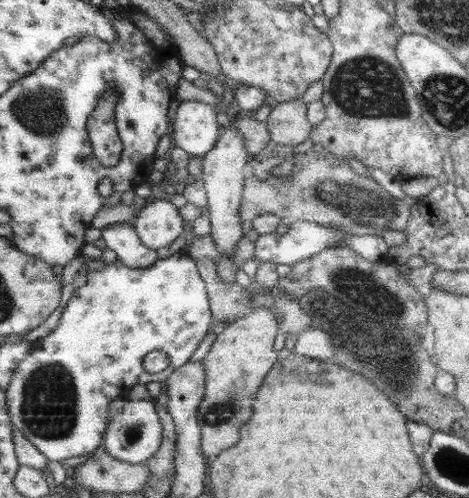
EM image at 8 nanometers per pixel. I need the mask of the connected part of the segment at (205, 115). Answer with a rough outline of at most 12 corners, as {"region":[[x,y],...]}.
{"region":[[181,102],[172,144],[201,157],[217,146],[218,106]]}

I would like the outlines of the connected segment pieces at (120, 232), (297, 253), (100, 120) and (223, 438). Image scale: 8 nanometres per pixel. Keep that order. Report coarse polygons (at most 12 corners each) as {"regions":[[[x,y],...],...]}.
{"regions":[[[127,223],[101,230],[123,264],[151,268],[157,252]],[[295,221],[259,235],[257,263],[295,264],[344,246],[343,232]],[[117,83],[99,98],[87,130],[104,166],[117,166]],[[269,308],[217,330],[200,360],[200,451],[240,438],[278,359]]]}

